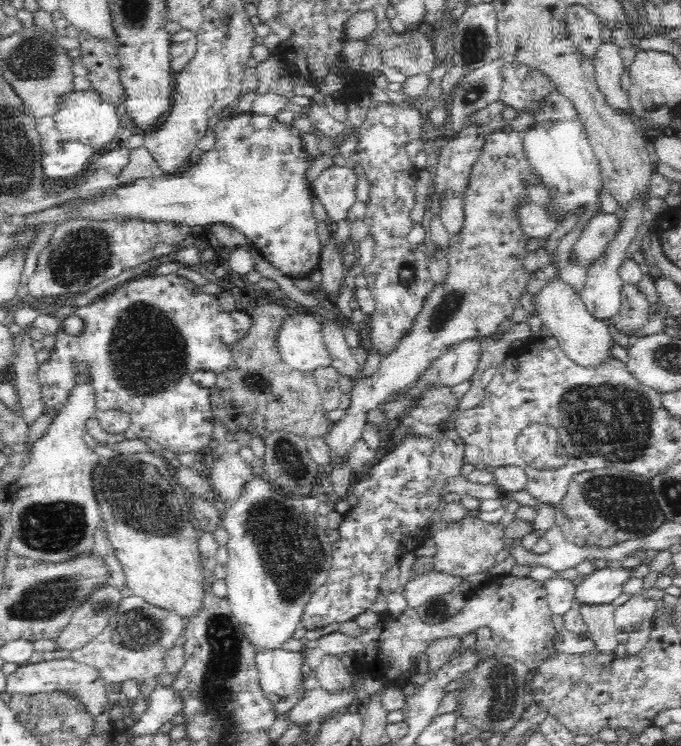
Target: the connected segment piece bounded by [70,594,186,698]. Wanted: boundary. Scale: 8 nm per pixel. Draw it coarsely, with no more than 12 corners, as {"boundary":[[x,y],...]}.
{"boundary":[[133,594],[70,658],[150,698],[186,618]]}

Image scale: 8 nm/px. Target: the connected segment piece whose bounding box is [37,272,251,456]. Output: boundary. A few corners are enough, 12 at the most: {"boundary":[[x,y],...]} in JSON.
{"boundary":[[176,273],[142,274],[60,325],[38,378],[56,416],[85,367],[98,445],[171,455],[212,439],[209,388],[251,316]]}

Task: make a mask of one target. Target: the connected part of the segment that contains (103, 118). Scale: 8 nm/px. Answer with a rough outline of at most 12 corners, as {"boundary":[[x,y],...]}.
{"boundary":[[96,90],[61,97],[56,130],[95,150],[120,128],[116,105]]}

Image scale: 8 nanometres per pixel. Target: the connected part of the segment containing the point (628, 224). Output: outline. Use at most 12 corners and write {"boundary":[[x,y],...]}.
{"boundary":[[644,202],[624,213],[604,256],[588,268],[581,297],[592,316],[615,318],[618,269],[644,218]]}

